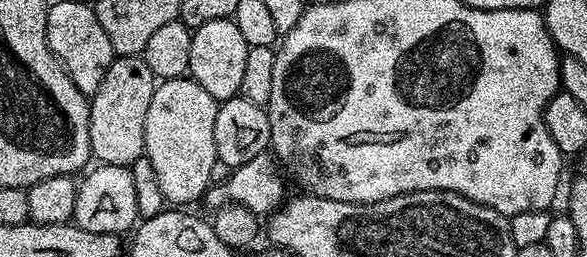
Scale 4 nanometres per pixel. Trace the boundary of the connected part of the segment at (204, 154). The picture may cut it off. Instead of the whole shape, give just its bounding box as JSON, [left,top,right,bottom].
[143,79,219,205]

